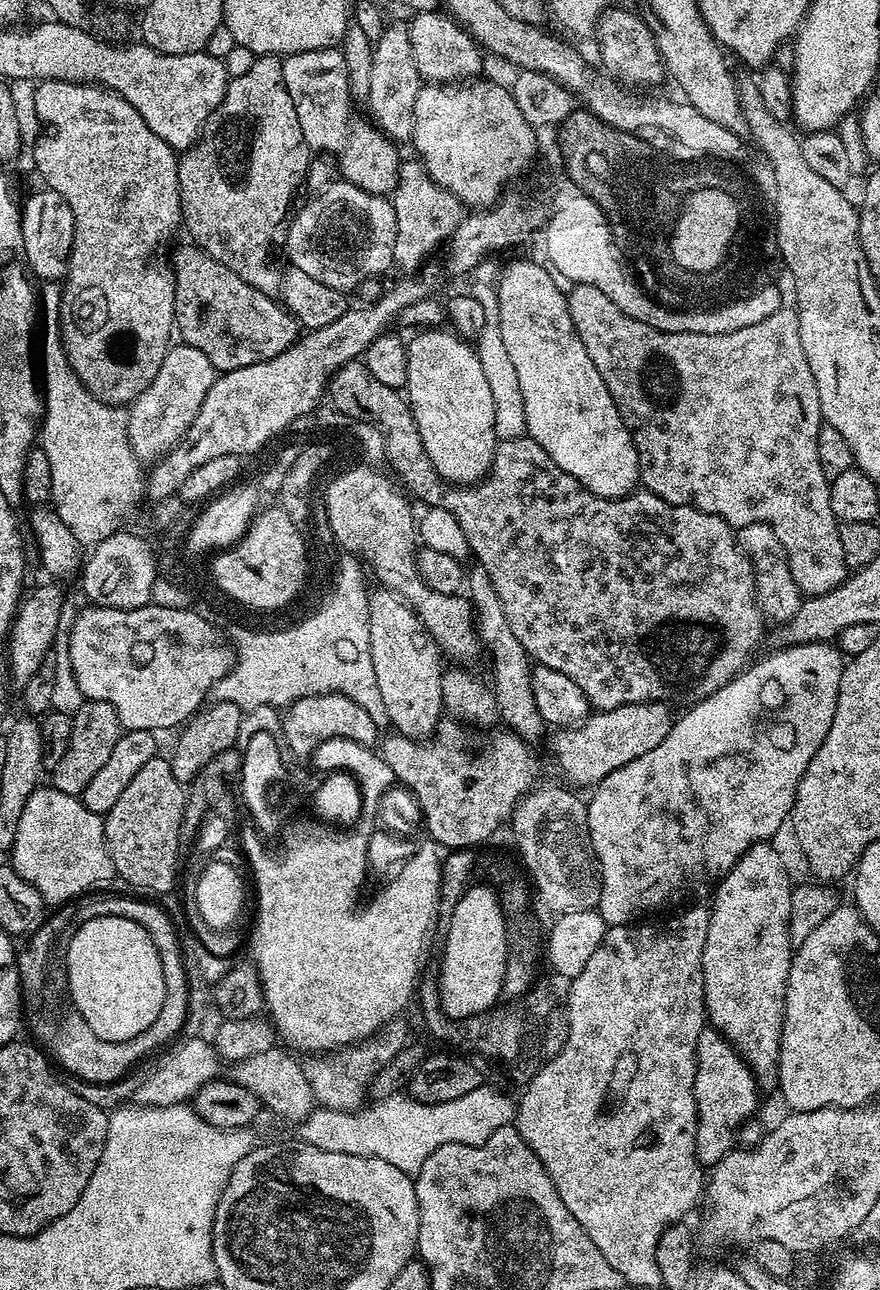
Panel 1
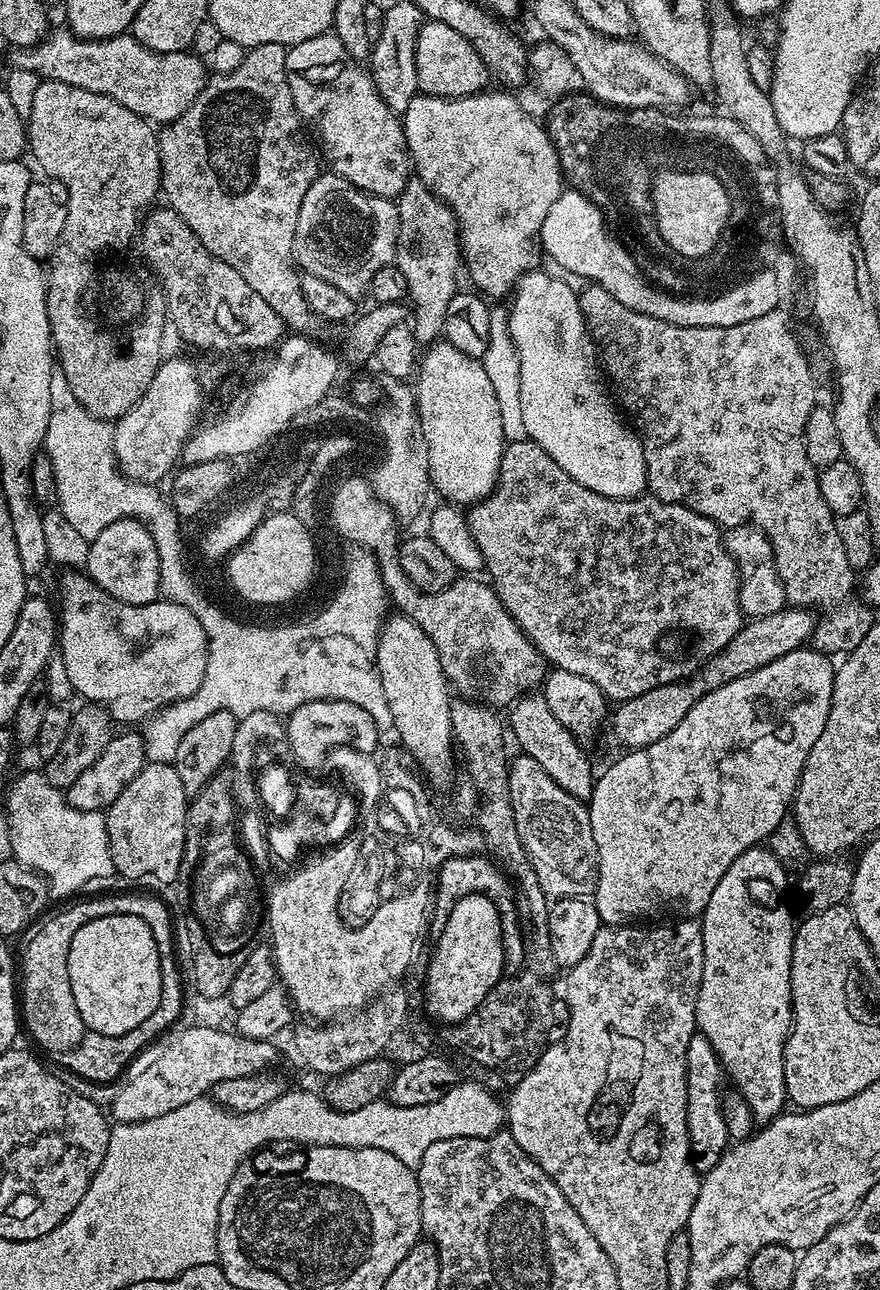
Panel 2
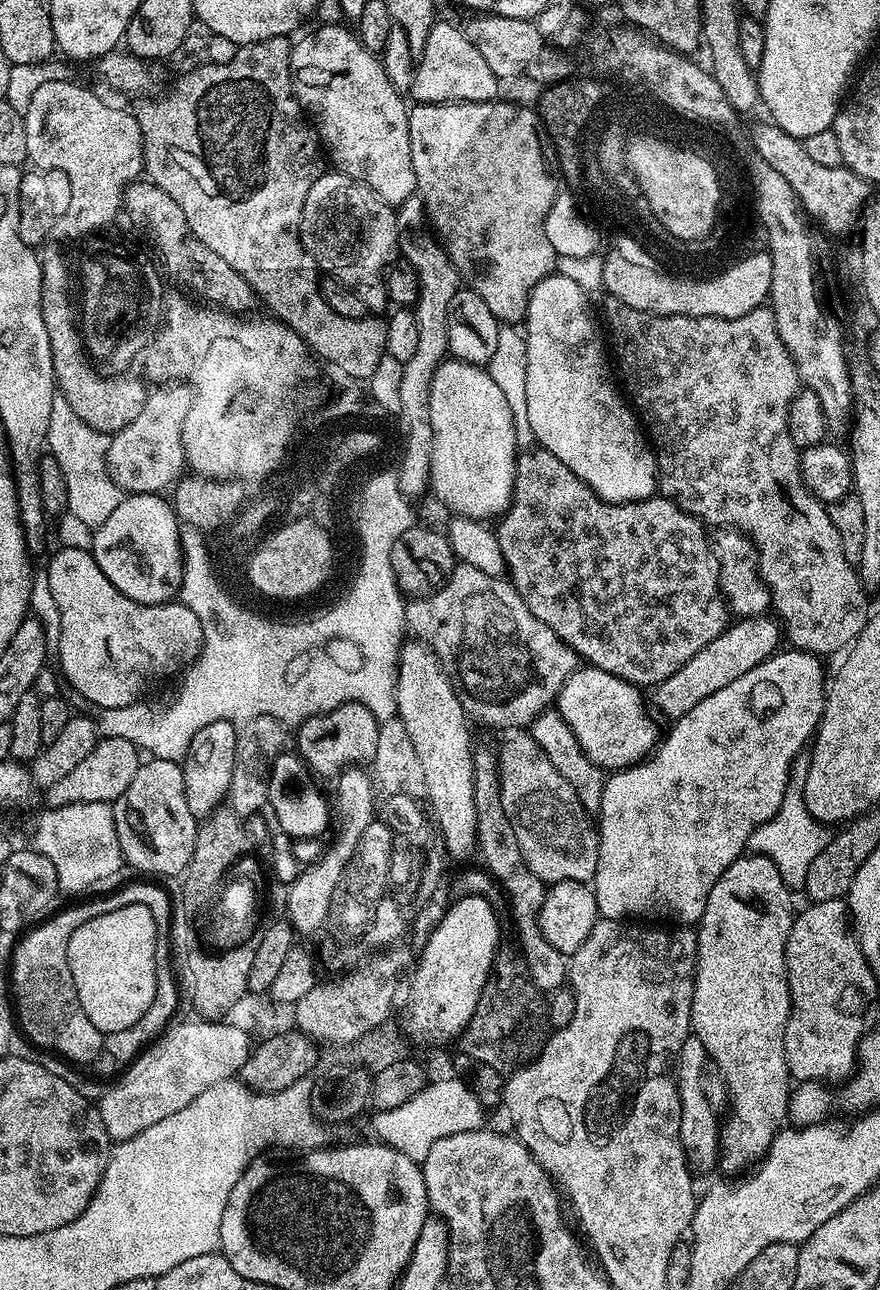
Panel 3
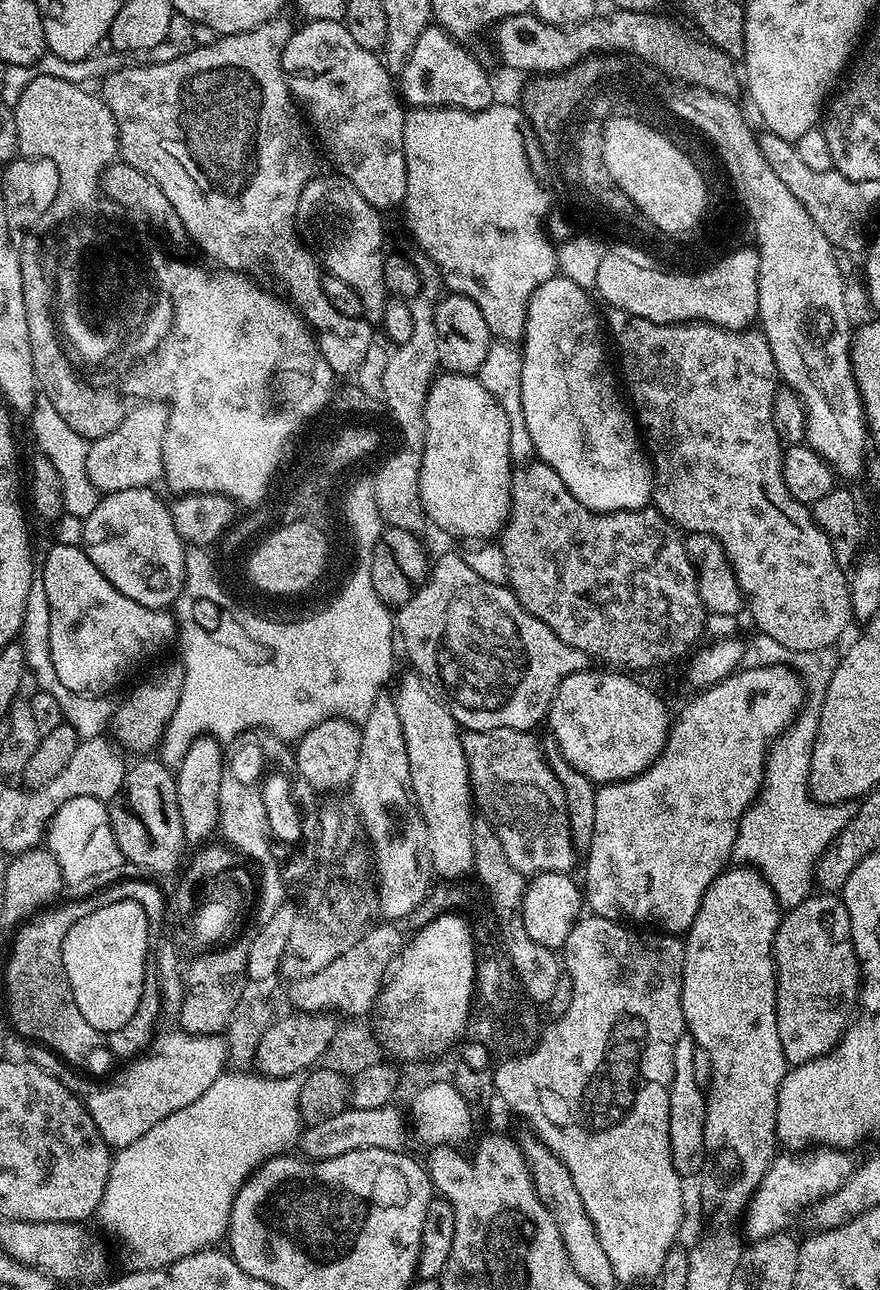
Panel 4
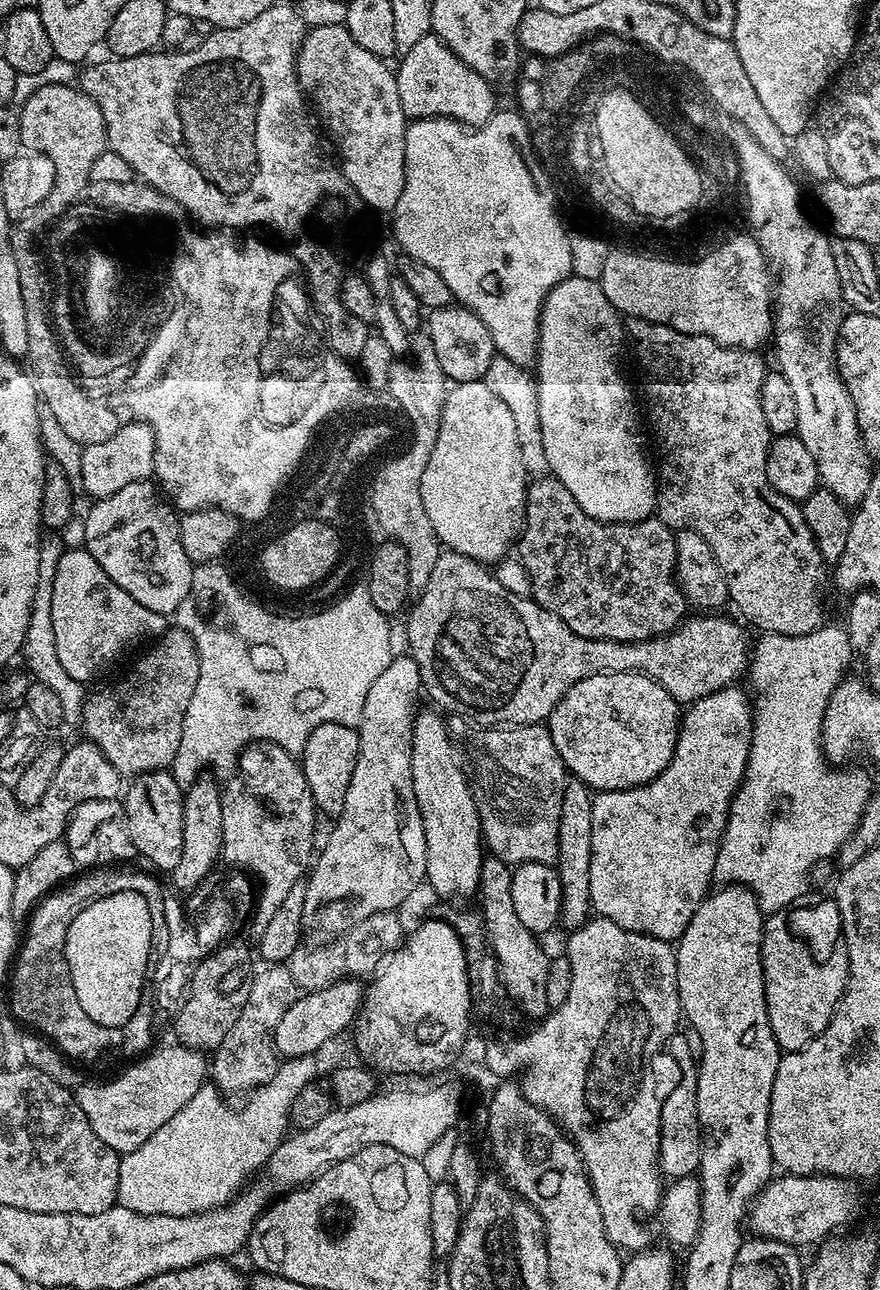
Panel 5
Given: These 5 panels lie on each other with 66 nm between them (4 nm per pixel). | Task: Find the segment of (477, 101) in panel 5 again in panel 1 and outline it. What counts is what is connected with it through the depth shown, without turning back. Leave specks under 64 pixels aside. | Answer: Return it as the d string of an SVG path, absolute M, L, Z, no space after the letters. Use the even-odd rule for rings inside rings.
M443 11L417 12L408 24L412 61L418 66L421 81L434 84L455 84L468 82L479 77L484 68L484 60L480 45L471 33Z

